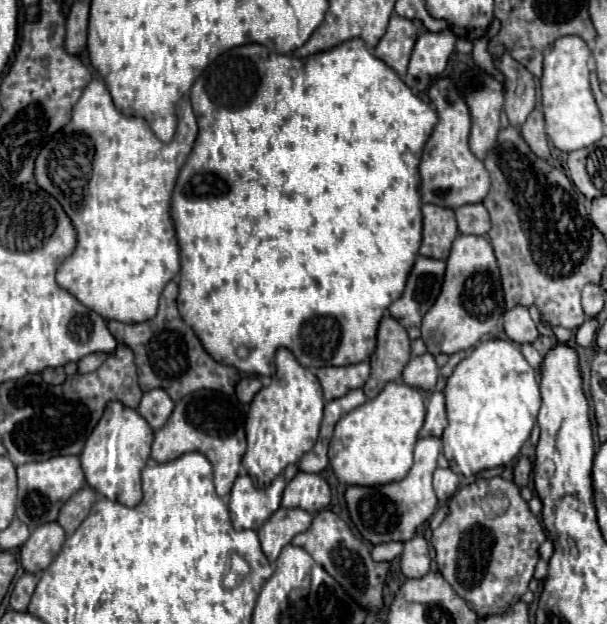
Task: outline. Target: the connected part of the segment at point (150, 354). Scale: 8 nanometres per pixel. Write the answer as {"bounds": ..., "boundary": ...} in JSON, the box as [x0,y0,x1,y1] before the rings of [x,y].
{"bounds":[108,281,240,401],"boundary":[[[170,281],[160,295],[160,309],[154,319],[132,325],[108,321],[108,329],[116,337],[116,341],[120,341],[120,345],[126,345],[134,353],[140,389],[150,391],[160,387],[172,397],[172,401],[180,401],[180,397],[200,389],[220,389],[224,393],[234,393],[234,385],[238,383],[240,373],[228,365],[214,361],[202,349],[202,343],[192,331],[192,327],[182,321],[176,307],[176,297],[178,285]]]}

